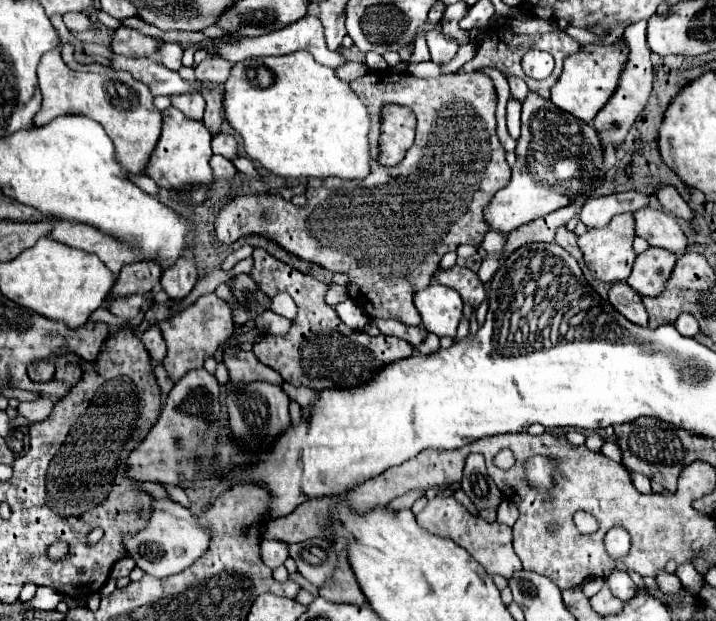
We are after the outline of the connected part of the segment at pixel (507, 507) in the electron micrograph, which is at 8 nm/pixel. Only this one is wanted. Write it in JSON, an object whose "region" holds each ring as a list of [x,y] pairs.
{"region":[[[502,501],[500,507],[498,507],[498,521],[512,527],[512,525],[516,523],[516,519],[518,519],[518,509],[516,509],[516,505],[510,503],[510,501]]]}

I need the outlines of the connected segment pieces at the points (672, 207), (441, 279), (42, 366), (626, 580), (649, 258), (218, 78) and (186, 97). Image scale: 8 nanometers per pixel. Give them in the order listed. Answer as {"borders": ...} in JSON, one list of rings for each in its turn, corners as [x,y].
{"borders":[[[[664,185],[658,189],[658,201],[662,203],[662,207],[670,213],[674,213],[676,217],[684,219],[684,221],[692,221],[694,219],[694,211],[688,207],[688,203],[678,195],[678,191],[670,185]]],[[[450,267],[450,269],[440,269],[434,275],[436,283],[446,285],[456,289],[462,295],[464,303],[470,303],[472,307],[478,307],[484,299],[486,299],[486,289],[484,285],[478,281],[478,275],[466,267]]],[[[54,359],[34,361],[32,365],[28,365],[28,375],[32,381],[38,381],[38,383],[50,381],[54,375]]],[[[614,569],[608,577],[606,577],[606,583],[612,591],[614,597],[618,597],[620,601],[628,601],[634,597],[636,593],[636,585],[634,581],[630,579],[630,575],[626,571],[620,571],[620,569]]],[[[648,247],[634,261],[634,269],[626,283],[644,297],[658,297],[664,293],[678,255],[666,249]]],[[[208,57],[196,67],[196,79],[198,81],[214,81],[214,83],[226,83],[232,63],[226,63],[218,57]]],[[[180,93],[180,95],[174,95],[170,97],[172,99],[172,105],[176,109],[180,109],[186,117],[190,119],[202,119],[202,113],[204,113],[204,99],[200,93]]]]}

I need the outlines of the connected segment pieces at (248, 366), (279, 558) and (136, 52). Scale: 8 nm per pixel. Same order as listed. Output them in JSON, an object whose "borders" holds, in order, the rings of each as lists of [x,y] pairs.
{"borders":[[[[238,351],[236,355],[228,355],[224,357],[224,363],[230,371],[230,379],[232,383],[252,383],[252,381],[268,381],[268,383],[280,383],[282,385],[282,377],[266,367],[264,363],[260,363],[252,351]]],[[[262,539],[262,543],[260,543],[260,557],[270,569],[276,569],[276,567],[284,565],[284,561],[288,559],[288,545],[282,543],[282,541]]],[[[120,25],[110,41],[110,49],[118,55],[134,55],[134,57],[150,57],[154,55],[154,47],[158,47],[158,41],[142,35],[130,27]]]]}

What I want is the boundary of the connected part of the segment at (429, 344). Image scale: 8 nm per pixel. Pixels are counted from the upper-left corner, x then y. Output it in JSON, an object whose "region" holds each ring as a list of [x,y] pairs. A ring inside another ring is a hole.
{"region":[[[428,333],[426,339],[420,343],[420,347],[416,347],[420,353],[432,353],[432,351],[438,351],[440,343],[438,343],[438,337],[434,333]]]}

